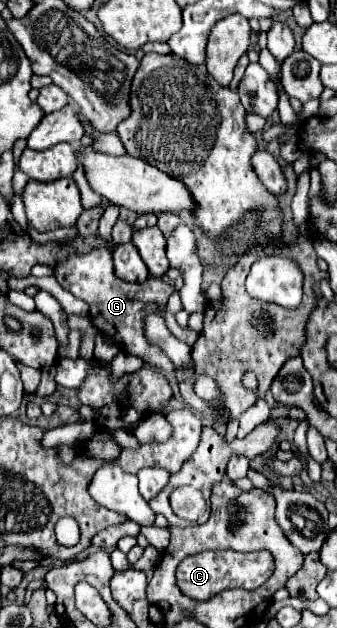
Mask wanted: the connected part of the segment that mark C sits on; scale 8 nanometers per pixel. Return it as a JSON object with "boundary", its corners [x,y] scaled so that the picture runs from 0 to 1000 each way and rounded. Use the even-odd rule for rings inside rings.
{"boundary":[[[691,876],[605,877],[549,889],[522,908],[525,932],[555,949],[611,957],[662,939],[730,936],[754,939],[795,924],[813,908],[801,879],[703,879]]]}

